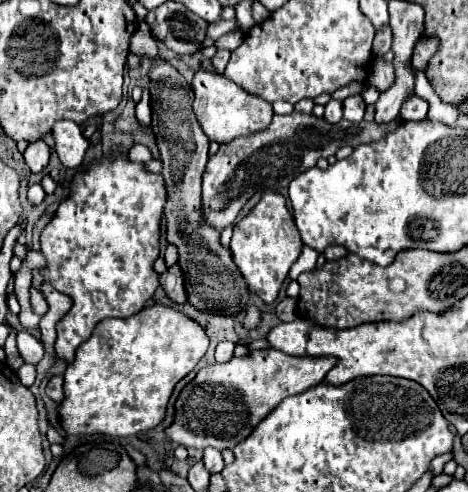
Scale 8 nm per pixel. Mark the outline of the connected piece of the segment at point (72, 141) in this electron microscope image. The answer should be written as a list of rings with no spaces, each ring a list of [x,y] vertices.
[[[61,120],[53,126],[55,150],[65,168],[79,168],[83,164],[89,142],[83,138],[77,124],[69,120]]]

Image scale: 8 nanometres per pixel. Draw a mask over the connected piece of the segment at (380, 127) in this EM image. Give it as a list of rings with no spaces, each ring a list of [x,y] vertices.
[[[297,110],[289,116],[273,116],[273,122],[265,130],[225,142],[221,144],[219,152],[209,158],[203,174],[205,220],[223,232],[227,224],[235,222],[243,204],[257,190],[283,190],[301,172],[313,168],[319,158],[333,156],[341,146],[375,142],[389,130],[397,128],[397,124],[397,120],[393,120],[393,124],[349,124],[347,120],[341,120],[339,124],[325,124],[323,118],[315,118],[313,114],[303,114]]]

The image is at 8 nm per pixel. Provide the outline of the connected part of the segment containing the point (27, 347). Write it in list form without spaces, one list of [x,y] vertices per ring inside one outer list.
[[[27,330],[17,332],[17,350],[19,350],[21,358],[29,364],[39,364],[39,360],[43,358],[43,352],[45,352],[41,342]]]

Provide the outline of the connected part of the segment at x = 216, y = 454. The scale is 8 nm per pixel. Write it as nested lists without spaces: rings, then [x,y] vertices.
[[[205,448],[203,462],[205,462],[205,468],[207,468],[211,474],[221,472],[221,468],[225,466],[225,464],[223,464],[223,456],[221,456],[221,452],[215,450],[215,448]]]

